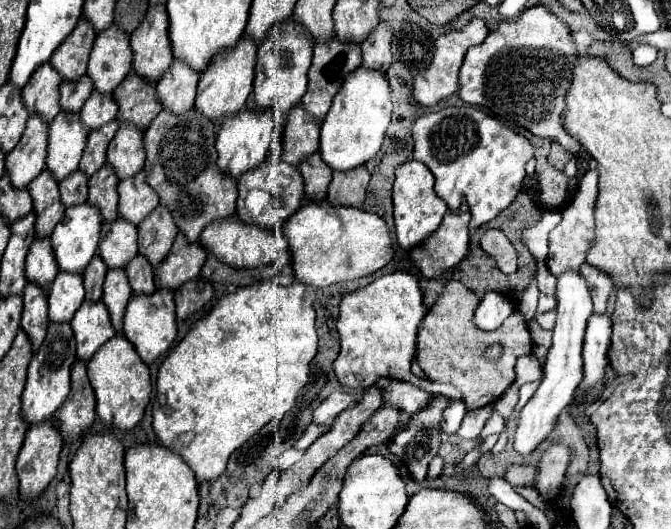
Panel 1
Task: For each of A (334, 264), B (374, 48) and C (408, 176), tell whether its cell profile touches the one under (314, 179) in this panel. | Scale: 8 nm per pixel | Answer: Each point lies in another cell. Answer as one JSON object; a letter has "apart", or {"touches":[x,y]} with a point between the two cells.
{"A":{"touches":[314,201]},"B":"apart","C":"apart"}

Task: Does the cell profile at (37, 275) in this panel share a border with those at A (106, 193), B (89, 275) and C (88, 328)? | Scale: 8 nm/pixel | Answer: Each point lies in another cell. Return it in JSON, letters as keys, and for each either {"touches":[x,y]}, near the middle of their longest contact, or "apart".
{"A":"apart","B":"apart","C":"apart"}

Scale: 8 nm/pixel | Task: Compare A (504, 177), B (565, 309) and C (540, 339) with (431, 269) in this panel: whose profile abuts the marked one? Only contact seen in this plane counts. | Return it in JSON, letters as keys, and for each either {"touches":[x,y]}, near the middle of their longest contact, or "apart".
{"A":{"touches":[468,210]},"B":"apart","C":"apart"}

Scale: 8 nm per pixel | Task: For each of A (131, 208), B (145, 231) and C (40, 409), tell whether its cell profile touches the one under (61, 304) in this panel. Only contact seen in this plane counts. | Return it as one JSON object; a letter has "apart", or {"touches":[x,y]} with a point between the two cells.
{"A":"apart","B":"apart","C":{"touches":[59,323]}}

